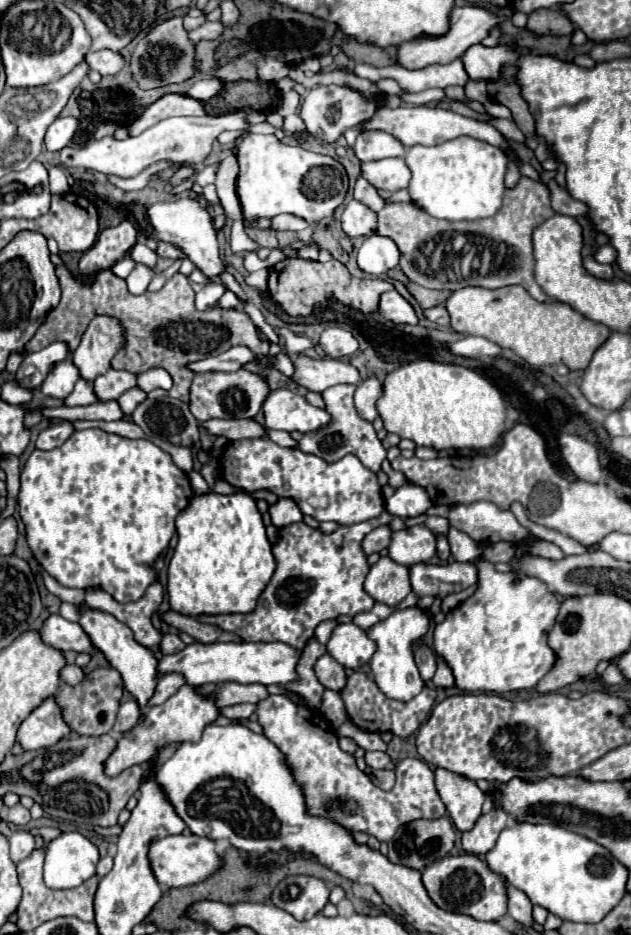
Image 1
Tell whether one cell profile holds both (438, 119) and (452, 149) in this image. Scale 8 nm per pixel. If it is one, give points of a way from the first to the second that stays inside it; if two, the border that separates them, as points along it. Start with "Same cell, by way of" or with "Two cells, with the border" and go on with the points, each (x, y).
Two cells, with the border (406, 149), (416, 145), (436, 146), (459, 136), (471, 136), (471, 138), (476, 138), (491, 144), (491, 146), (496, 146), (507, 156)

